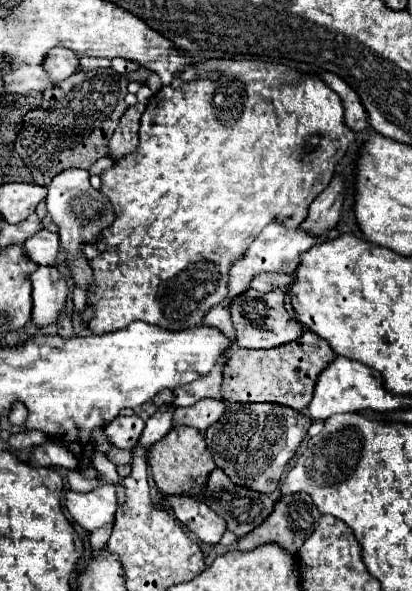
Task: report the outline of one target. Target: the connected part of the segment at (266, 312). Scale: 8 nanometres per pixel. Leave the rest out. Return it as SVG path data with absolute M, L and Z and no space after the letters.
M250 289L246 291L246 295L240 295L240 299L232 303L232 323L238 333L236 343L246 349L274 349L302 335L300 323L296 323L284 307L282 289L274 289L272 293L260 293L256 289Z

